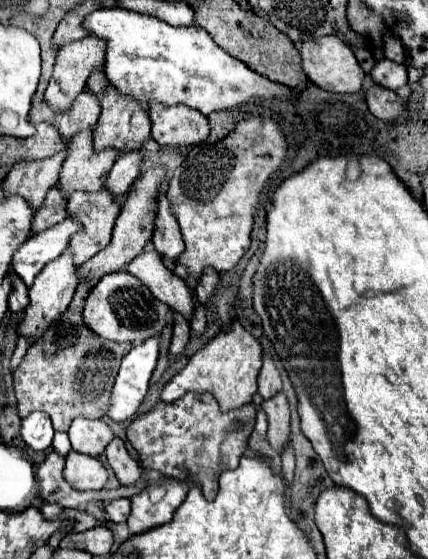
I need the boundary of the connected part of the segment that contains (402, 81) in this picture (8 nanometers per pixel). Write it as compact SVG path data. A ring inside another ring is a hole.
M387 58L379 60L373 66L371 76L373 76L375 84L385 86L389 90L397 90L397 88L407 84L407 68L405 68L405 64L397 64L397 62L391 62Z

